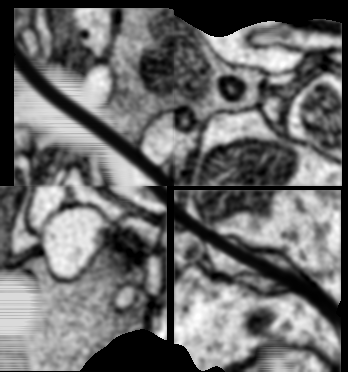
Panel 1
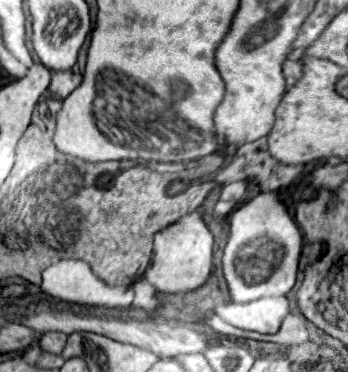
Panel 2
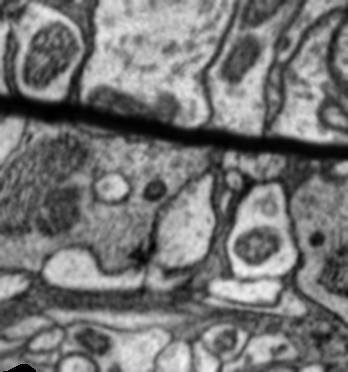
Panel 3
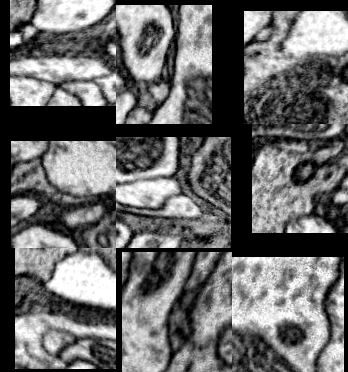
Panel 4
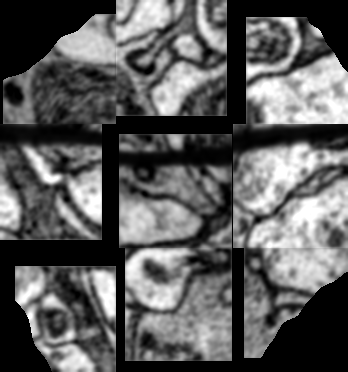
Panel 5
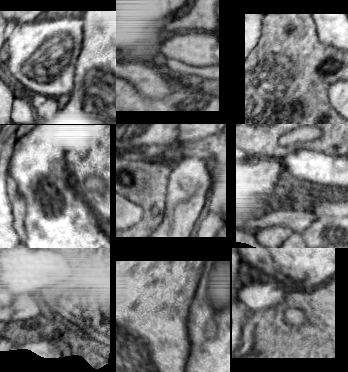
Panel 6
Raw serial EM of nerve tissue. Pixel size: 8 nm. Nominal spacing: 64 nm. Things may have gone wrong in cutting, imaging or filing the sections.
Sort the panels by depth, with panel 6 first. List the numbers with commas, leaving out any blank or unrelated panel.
6, 1, 5, 3, 2, 4

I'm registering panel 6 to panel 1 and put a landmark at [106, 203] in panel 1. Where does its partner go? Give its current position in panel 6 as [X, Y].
[206, 227]

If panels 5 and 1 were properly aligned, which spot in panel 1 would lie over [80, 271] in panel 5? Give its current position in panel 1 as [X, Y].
[63, 173]

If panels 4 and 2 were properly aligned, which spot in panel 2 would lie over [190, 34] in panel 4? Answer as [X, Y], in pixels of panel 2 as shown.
[105, 29]

